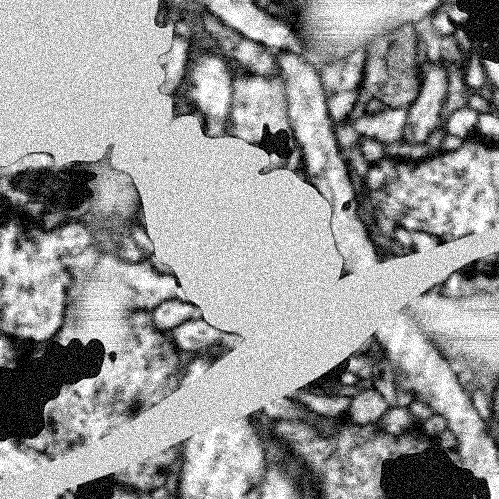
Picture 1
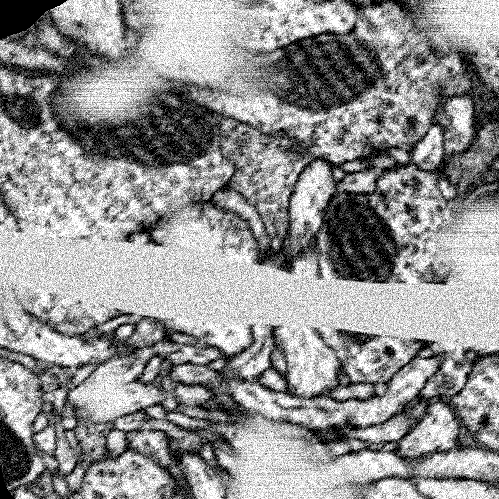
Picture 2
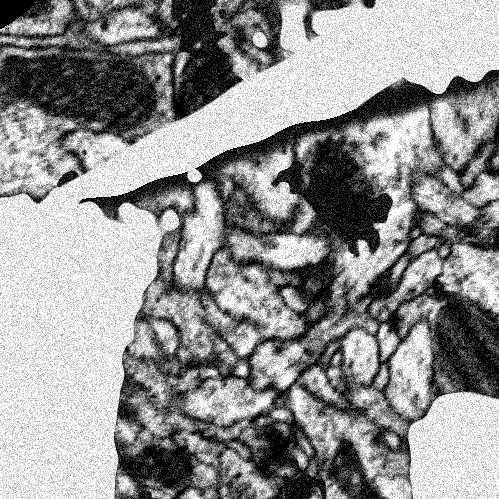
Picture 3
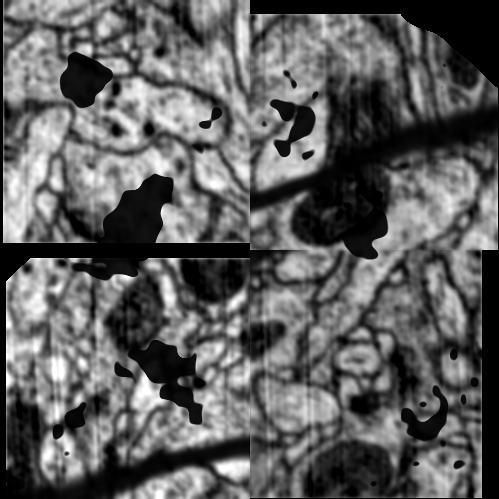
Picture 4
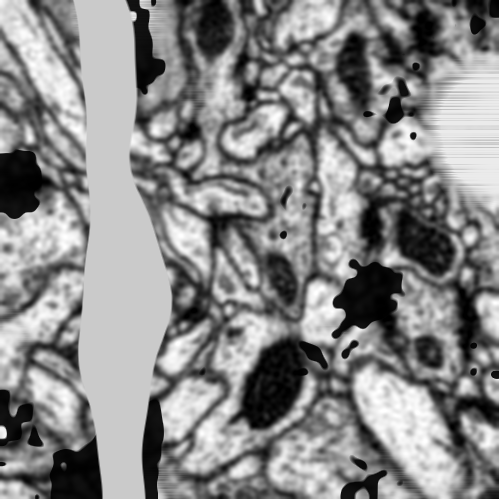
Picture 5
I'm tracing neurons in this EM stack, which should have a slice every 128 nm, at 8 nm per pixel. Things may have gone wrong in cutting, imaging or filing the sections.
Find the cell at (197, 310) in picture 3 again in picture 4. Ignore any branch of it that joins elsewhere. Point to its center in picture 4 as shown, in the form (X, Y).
(208, 432)

